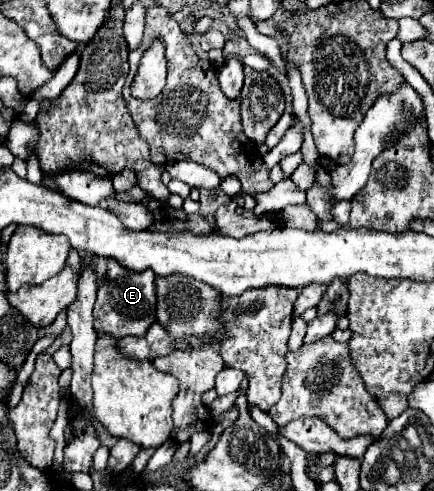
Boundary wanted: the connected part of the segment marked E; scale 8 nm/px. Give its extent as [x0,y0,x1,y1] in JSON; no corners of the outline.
[94,260,156,336]

